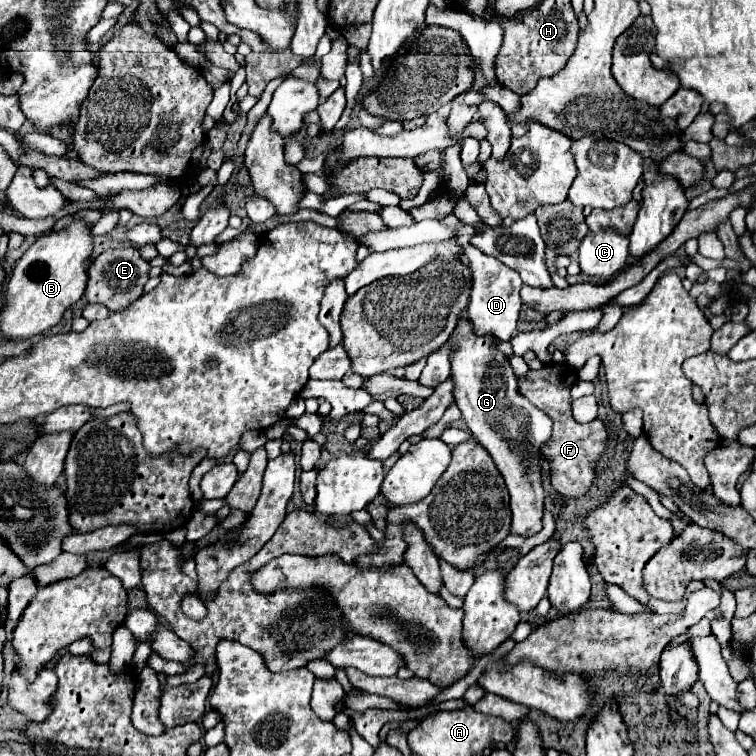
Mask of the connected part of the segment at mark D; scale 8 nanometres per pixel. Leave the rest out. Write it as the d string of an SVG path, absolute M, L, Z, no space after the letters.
M450 214L440 219L445 226L456 227L458 230L457 242L464 249L464 256L468 258L468 264L472 268L472 296L470 296L470 306L468 306L468 318L474 326L474 334L490 334L500 338L502 342L510 340L516 334L516 322L518 322L518 312L520 312L520 286L522 280L518 272L506 268L498 258L486 256L476 247L469 244L469 239L474 235L474 229L462 223L454 214Z

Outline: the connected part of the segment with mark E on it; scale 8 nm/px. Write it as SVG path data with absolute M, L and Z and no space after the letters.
M118 248L118 250L106 250L100 254L90 270L88 270L88 290L86 298L88 302L102 302L110 312L126 310L134 300L138 300L144 294L144 284L148 282L150 264L140 256L136 248Z

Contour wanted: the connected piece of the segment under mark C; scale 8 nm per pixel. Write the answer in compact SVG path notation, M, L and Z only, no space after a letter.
M614 228L588 232L578 250L578 262L584 274L598 278L616 276L628 260L628 236Z

